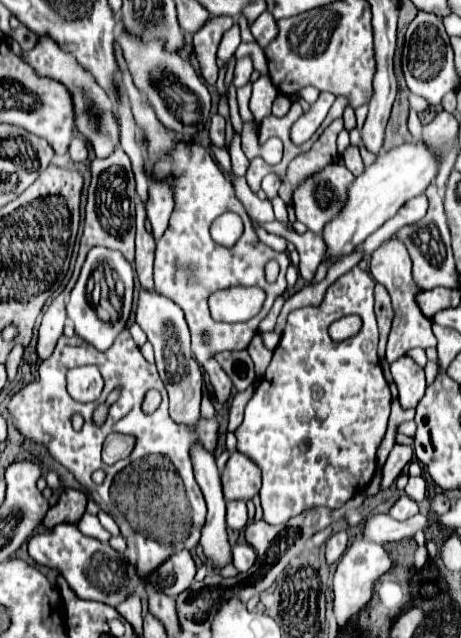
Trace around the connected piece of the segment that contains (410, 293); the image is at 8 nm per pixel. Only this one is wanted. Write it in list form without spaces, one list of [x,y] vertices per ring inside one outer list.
[[[392,234],[388,240],[384,240],[374,252],[372,252],[372,260],[370,260],[370,272],[374,276],[374,280],[382,286],[386,286],[386,290],[390,292],[392,298],[392,306],[394,306],[394,322],[392,322],[392,330],[386,345],[385,358],[388,362],[394,362],[396,358],[400,358],[404,352],[412,350],[412,348],[434,348],[436,346],[436,336],[432,334],[432,320],[428,316],[422,314],[416,296],[422,292],[422,288],[418,288],[418,284],[412,278],[412,260],[410,254],[406,250],[406,246],[402,244],[402,240]]]

